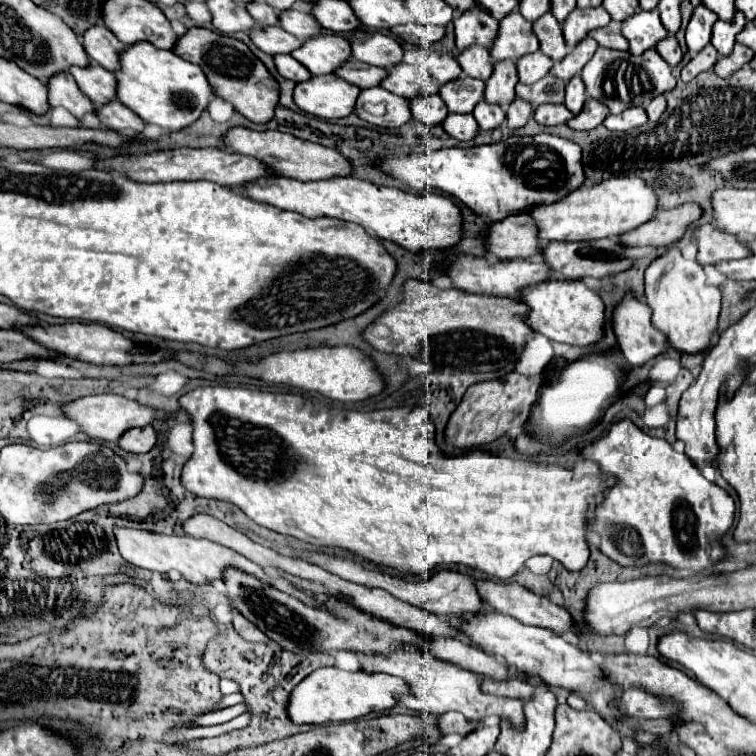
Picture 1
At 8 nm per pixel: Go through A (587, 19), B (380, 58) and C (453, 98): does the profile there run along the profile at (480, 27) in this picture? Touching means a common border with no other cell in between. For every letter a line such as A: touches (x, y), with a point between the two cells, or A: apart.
A: apart
B: apart
C: apart

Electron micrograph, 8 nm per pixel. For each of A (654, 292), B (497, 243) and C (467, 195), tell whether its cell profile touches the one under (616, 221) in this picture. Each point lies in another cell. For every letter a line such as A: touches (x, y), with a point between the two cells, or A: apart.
A: apart
B: touches (537, 227)
C: touches (558, 199)

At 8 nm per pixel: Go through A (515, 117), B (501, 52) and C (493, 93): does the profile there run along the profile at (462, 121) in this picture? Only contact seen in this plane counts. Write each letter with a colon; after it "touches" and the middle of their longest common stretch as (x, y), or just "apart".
A: apart
B: apart
C: apart

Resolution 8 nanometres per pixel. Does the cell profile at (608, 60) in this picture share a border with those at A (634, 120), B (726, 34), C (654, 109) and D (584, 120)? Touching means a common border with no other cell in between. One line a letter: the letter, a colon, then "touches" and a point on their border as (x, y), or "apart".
A: touches (627, 108)
B: apart
C: touches (653, 98)
D: touches (601, 103)

